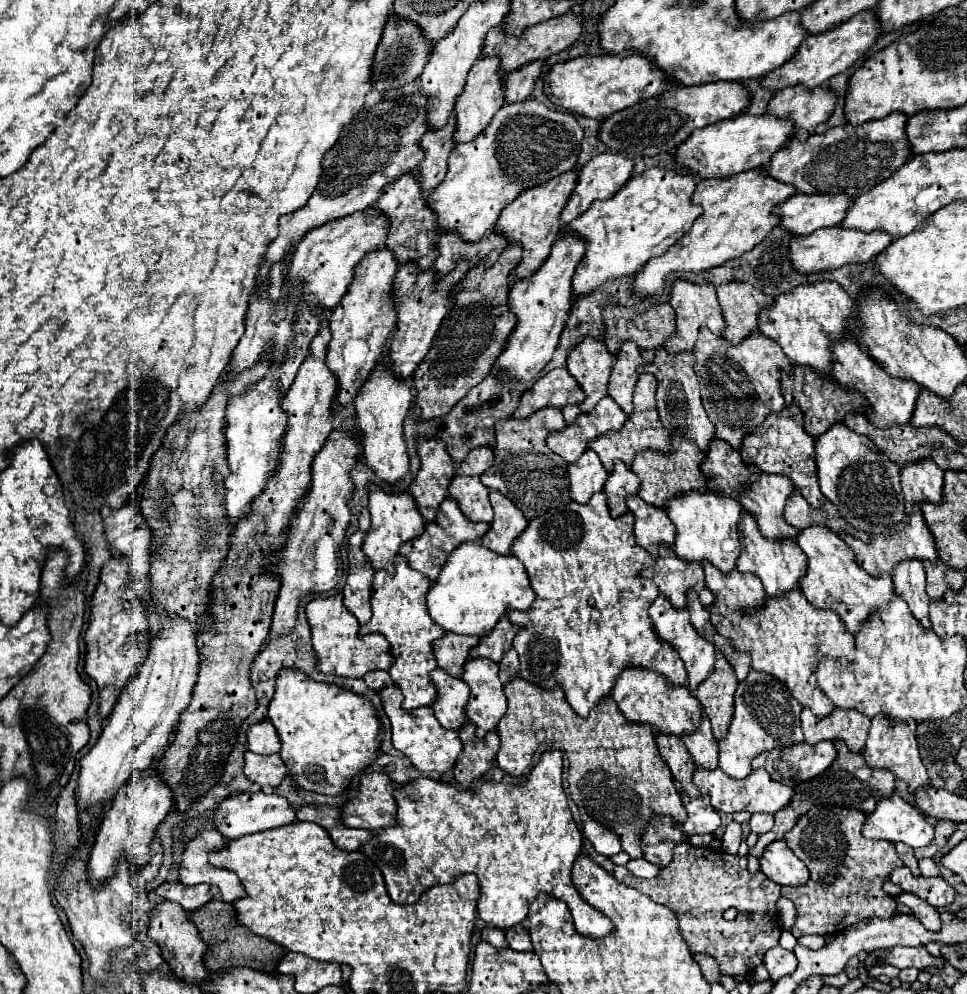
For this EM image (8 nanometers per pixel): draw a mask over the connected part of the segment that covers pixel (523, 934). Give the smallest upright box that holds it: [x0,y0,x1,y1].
[504,925,532,953]

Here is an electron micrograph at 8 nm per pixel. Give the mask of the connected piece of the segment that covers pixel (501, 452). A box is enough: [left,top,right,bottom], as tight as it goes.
[480,409,570,521]

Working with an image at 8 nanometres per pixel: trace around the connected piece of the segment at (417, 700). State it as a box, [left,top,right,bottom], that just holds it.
[358,557,446,709]

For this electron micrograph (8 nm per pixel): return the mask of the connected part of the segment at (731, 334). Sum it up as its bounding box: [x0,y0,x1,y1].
[716,283,774,345]

